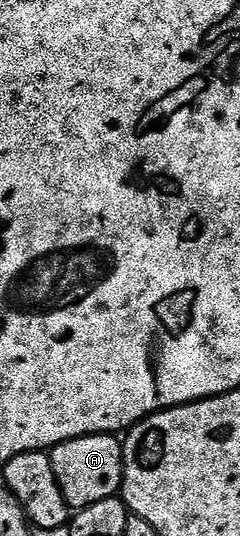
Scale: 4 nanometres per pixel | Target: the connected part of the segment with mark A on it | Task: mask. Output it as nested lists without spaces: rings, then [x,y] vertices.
[[[117,435],[81,436],[49,449],[52,470],[56,470],[56,482],[60,482],[60,490],[64,494],[71,509],[87,508],[96,502],[104,502],[104,498],[118,496],[122,491],[122,440]]]

